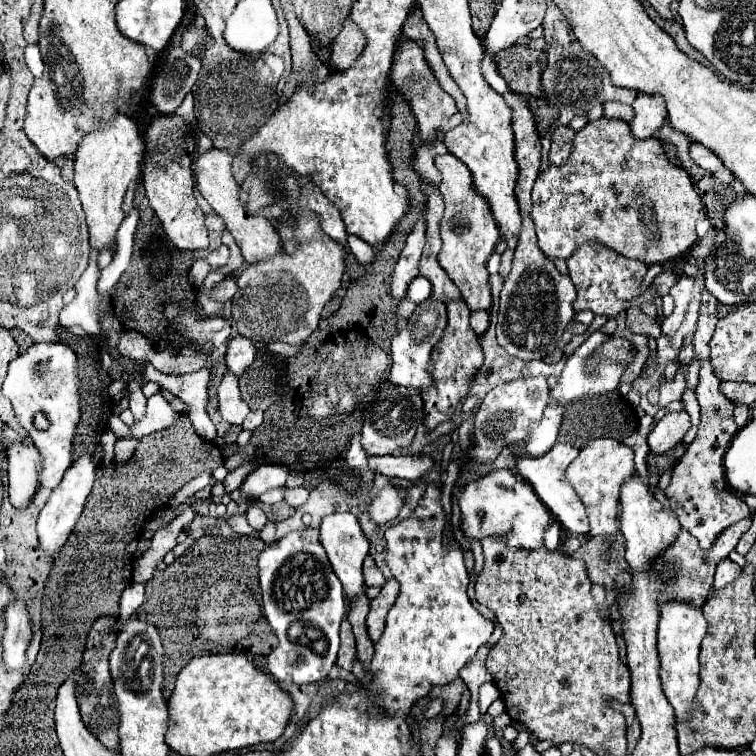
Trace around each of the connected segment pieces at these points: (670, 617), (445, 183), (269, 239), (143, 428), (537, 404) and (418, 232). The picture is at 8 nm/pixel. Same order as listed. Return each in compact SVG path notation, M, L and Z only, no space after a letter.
M661 601L659 603L659 627L657 627L657 651L659 651L659 677L661 677L661 685L665 691L667 701L671 703L671 707L675 709L675 715L679 721L685 721L691 717L691 707L693 707L693 699L699 687L699 645L701 639L707 633L707 619L703 617L703 609L689 605L685 601Z
M451 153L437 155L435 163L443 175L439 191L445 199L445 213L441 219L441 239L443 249L439 253L439 263L449 275L449 279L461 289L461 297L469 305L471 311L489 309L491 307L491 289L489 289L489 271L487 259L491 257L497 241L501 239L497 221L491 215L489 203L475 191L473 175L469 167L453 157Z
M209 149L201 155L197 155L191 163L193 169L193 177L195 177L195 187L197 191L205 197L205 201L217 211L219 217L223 217L225 227L231 231L231 235L235 237L245 263L257 263L263 261L267 257L273 257L277 253L281 253L281 239L277 229L273 227L273 223L265 217L247 217L241 201L239 201L239 185L233 179L233 171L231 171L231 163L233 163L233 153L229 151L221 151L221 149Z
M155 393L147 399L147 415L143 421L131 425L131 437L145 437L157 431L163 431L179 421L179 413L165 401L161 393Z
M527 377L515 379L503 385L497 385L487 393L483 403L477 409L475 425L473 425L473 449L471 459L477 463L493 463L503 447L525 441L531 425L543 417L543 409L549 403L549 389L545 385L545 377Z
M421 215L415 229L407 237L407 243L405 243L401 257L393 271L391 293L395 299L403 299L409 283L419 275L419 259L423 255L423 247L425 247L425 219Z

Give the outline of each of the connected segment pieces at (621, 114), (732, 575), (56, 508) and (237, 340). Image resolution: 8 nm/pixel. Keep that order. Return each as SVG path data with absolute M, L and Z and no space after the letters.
M611 101L611 103L605 103L605 105L603 105L603 117L605 117L605 119L621 119L621 121L631 123L631 119L633 119L633 109L631 109L631 105Z
M723 559L717 565L717 573L715 573L715 583L713 583L713 591L717 593L719 589L723 589L725 585L729 585L731 581L735 581L741 573L741 567L737 563L733 563L731 559Z
M83 453L77 461L73 461L73 465L65 471L65 477L63 481L59 483L57 489L53 489L49 501L45 503L39 519L37 519L37 533L39 533L39 543L41 543L41 549L47 553L47 555L57 555L63 547L63 543L67 541L71 529L75 527L81 511L83 511L83 505L85 505L85 499L93 487L93 481L95 481L95 471L97 471L97 463L93 461L93 455L91 453Z
M239 333L235 337L229 339L229 345L227 345L227 369L241 377L247 367L253 363L255 359L255 345L247 339L247 337L241 337Z

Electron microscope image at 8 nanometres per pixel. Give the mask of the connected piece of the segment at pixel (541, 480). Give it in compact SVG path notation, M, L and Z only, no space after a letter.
M555 443L541 457L519 457L517 469L521 471L521 477L531 483L531 487L535 489L535 493L539 495L539 499L545 503L545 507L551 511L551 515L555 517L555 521L559 521L571 533L585 535L585 533L589 533L589 519L587 519L585 505L577 497L577 493L573 493L573 487L565 481L565 471L567 471L569 463L577 455L579 455L579 451L575 447L571 447L569 443Z

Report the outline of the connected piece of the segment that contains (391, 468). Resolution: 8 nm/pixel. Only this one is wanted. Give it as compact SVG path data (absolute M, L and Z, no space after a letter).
M371 455L369 457L369 469L377 471L387 477L397 477L405 481L415 481L419 479L425 471L433 467L433 461L429 457L393 457L393 455Z

